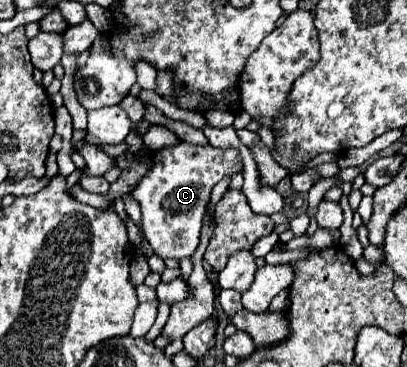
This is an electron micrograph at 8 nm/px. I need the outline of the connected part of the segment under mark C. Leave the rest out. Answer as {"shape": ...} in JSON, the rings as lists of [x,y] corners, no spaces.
{"shape":[[[178,143],[168,145],[150,155],[152,167],[130,191],[140,203],[144,235],[154,253],[162,259],[184,259],[192,255],[200,243],[200,229],[212,187],[224,177],[242,173],[242,159],[238,149],[218,149],[212,145]]]}

